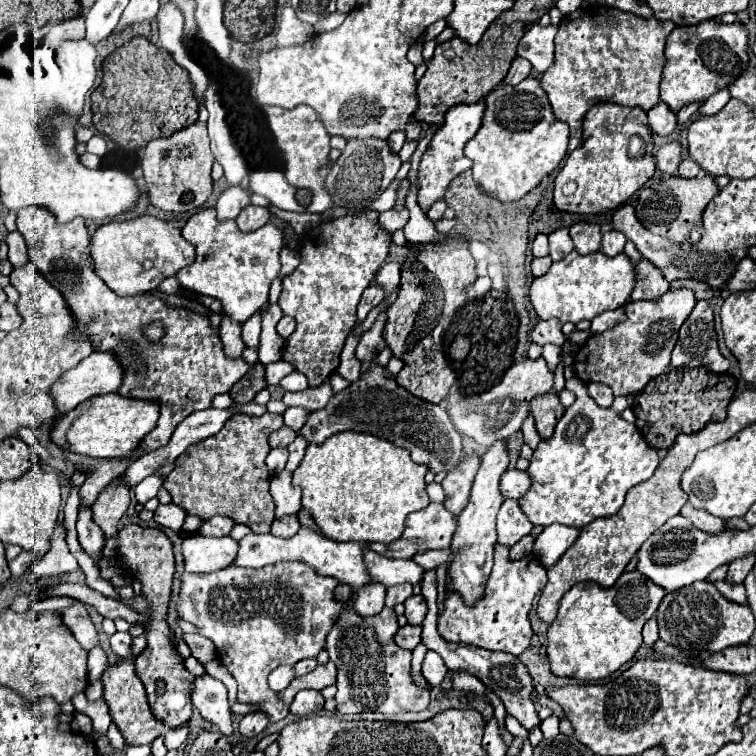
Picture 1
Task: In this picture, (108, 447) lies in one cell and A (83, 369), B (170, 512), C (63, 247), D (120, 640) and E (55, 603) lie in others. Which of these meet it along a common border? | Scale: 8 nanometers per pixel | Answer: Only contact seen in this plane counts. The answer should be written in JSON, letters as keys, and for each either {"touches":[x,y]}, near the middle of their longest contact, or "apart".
{"A":{"touches":[90,398]},"B":"apart","C":{"touches":[144,399]},"D":"apart","E":"apart"}

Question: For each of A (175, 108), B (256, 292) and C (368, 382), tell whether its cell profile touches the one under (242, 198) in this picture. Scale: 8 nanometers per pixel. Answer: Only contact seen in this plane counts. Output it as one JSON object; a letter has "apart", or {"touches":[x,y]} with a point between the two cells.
{"A":"apart","B":{"touches":[220,218]},"C":"apart"}

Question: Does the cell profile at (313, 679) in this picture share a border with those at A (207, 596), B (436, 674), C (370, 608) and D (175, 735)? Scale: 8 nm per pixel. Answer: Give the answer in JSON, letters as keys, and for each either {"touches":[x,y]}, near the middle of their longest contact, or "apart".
{"A":{"touches":[281,699]},"B":"apart","C":"apart","D":"apart"}

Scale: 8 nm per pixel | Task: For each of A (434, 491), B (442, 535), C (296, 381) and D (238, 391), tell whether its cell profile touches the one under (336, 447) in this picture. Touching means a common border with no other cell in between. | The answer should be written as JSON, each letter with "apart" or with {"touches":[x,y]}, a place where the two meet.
{"A":{"touches":[426,494]},"B":{"touches":[403,527]},"C":"apart","D":"apart"}

